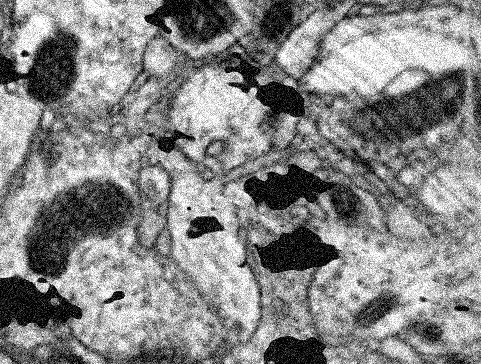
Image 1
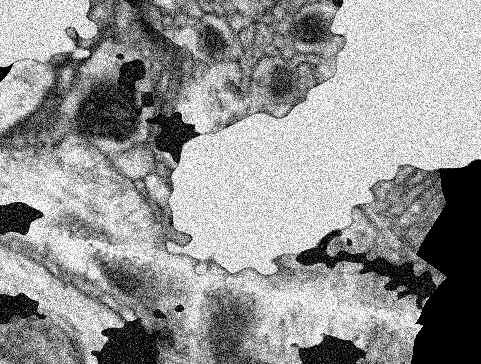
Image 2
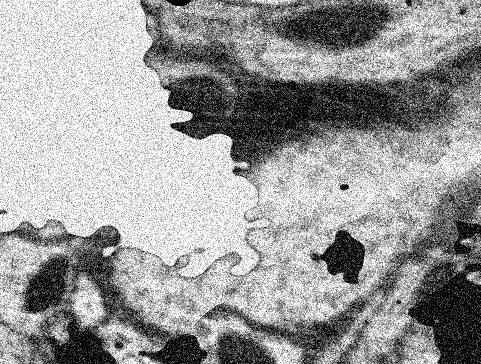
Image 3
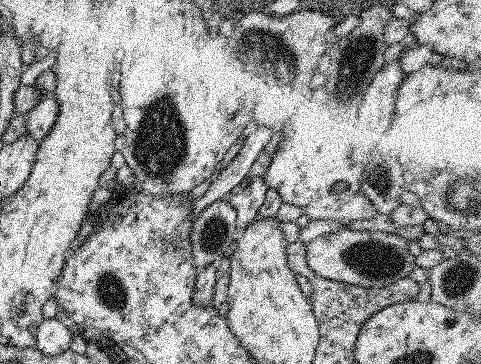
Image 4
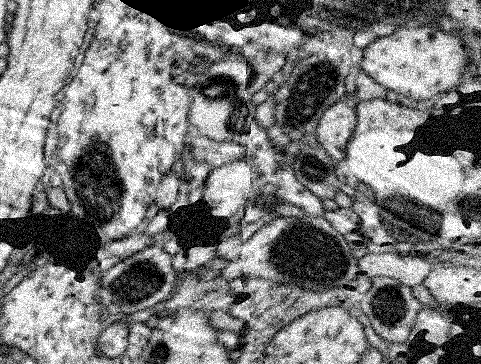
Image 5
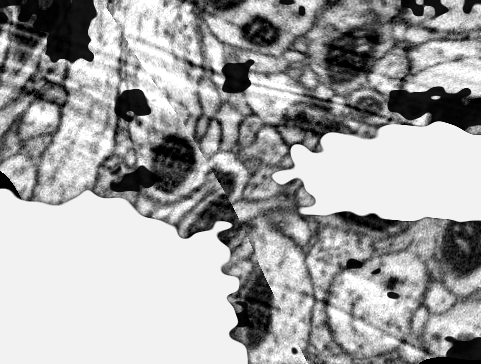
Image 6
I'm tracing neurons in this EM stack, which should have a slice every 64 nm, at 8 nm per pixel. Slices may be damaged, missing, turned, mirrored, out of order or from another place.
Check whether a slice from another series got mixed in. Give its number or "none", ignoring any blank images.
3

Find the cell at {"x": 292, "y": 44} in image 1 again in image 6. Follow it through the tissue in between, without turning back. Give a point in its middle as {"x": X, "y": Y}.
{"x": 386, "y": 75}

